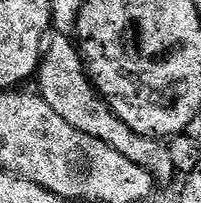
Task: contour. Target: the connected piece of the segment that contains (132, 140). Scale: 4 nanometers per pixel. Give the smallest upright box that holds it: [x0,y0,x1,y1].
[35,31,177,181]

